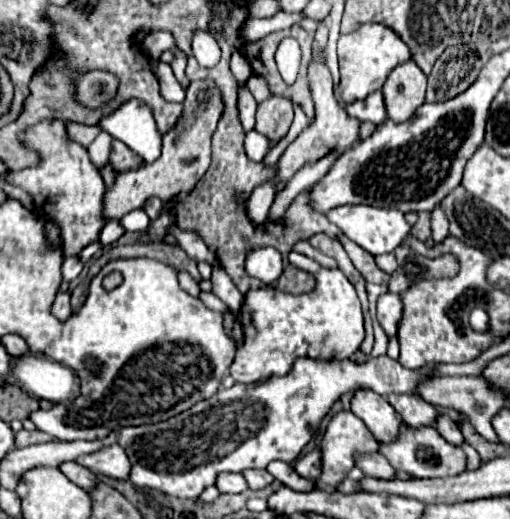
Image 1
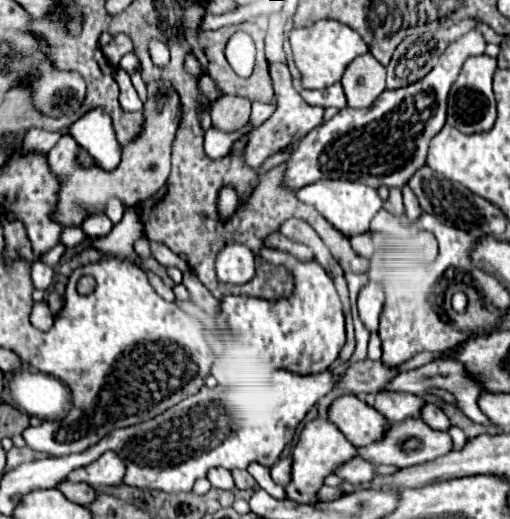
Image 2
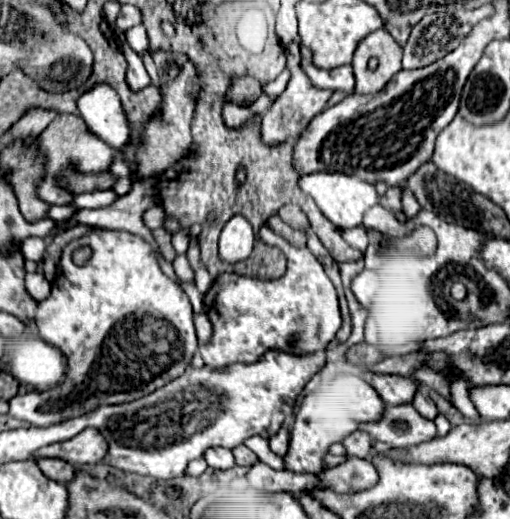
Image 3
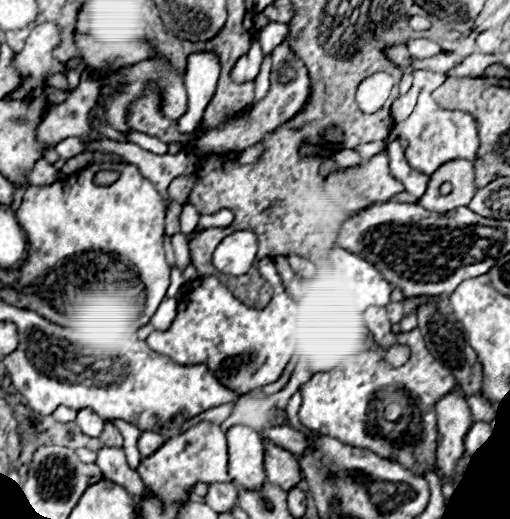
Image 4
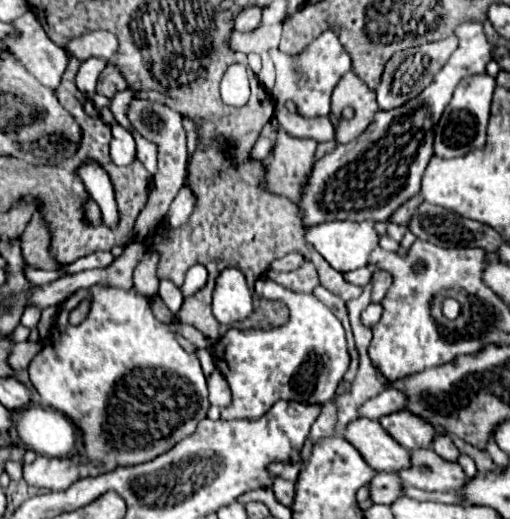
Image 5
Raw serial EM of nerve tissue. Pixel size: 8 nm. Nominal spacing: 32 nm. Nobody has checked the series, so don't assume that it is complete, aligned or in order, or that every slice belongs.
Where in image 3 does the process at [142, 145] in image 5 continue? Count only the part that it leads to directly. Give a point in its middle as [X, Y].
[147, 59]

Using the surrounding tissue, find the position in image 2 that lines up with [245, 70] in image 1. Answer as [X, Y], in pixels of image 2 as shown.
[196, 69]

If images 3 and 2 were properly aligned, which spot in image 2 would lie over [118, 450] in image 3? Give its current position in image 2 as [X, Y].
[136, 470]

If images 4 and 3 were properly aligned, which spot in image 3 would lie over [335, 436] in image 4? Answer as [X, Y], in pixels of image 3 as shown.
[426, 339]

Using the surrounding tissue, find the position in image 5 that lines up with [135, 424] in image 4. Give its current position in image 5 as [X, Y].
[264, 485]

